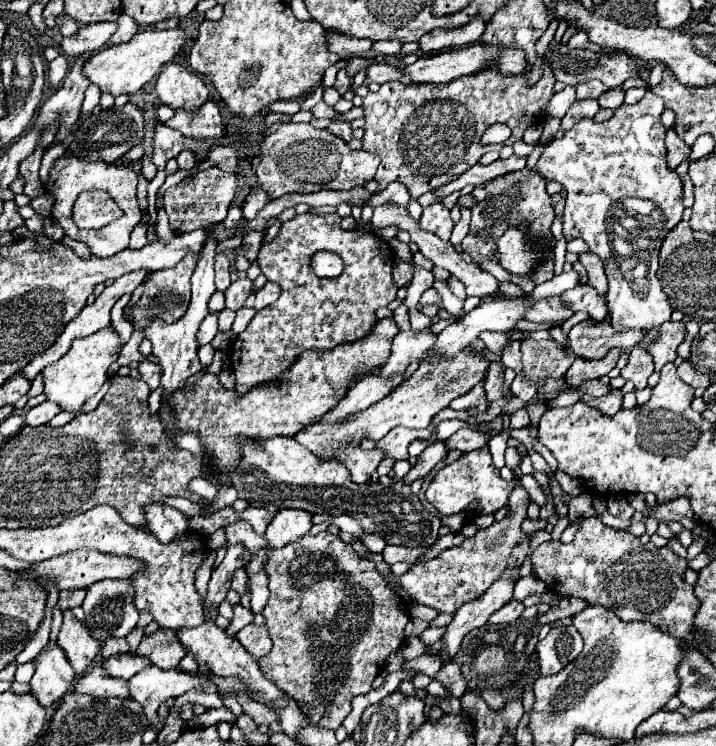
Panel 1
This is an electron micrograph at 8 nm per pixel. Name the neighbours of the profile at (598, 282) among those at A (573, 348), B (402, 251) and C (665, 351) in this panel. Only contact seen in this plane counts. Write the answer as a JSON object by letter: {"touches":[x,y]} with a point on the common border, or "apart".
{"A":"apart","B":"apart","C":"apart"}

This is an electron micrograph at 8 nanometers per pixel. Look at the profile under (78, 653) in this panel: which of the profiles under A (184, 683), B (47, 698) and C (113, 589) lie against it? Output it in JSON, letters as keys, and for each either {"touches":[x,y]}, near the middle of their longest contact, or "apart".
{"A":"apart","B":{"touches":[67,658]},"C":{"touches":[91,634]}}

